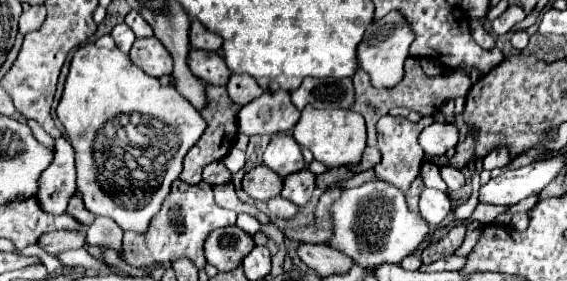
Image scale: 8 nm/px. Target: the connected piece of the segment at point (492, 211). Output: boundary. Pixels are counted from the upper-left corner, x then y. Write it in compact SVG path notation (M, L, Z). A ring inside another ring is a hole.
M479 203L472 213L472 218L464 222L464 225L467 225L469 222L471 222L471 220L479 221L484 225L491 224L498 215L506 212L507 210L508 207L506 206Z

